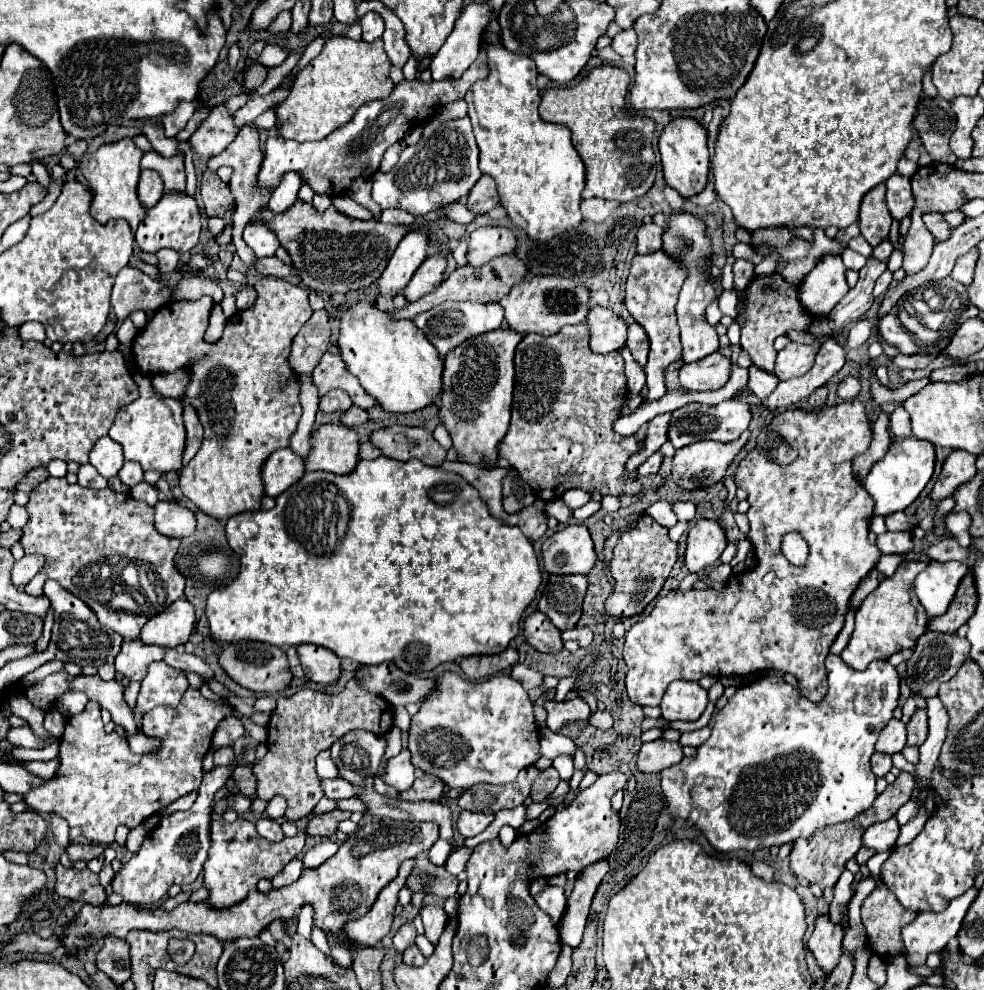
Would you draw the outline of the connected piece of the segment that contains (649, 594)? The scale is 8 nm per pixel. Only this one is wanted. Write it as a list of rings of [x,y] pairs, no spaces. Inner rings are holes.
[[[643,516],[631,530],[623,532],[613,554],[611,574],[615,578],[615,586],[605,600],[605,612],[615,618],[641,614],[649,606],[649,602],[657,598],[673,564],[677,562],[677,542],[667,536],[667,528],[663,528],[657,520]]]

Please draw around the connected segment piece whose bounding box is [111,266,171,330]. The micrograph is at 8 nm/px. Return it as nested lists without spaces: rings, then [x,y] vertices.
[[[125,266],[117,274],[117,280],[115,280],[115,286],[113,286],[113,294],[111,294],[111,306],[113,306],[115,314],[117,314],[117,326],[115,326],[115,330],[121,326],[123,318],[129,316],[131,312],[159,308],[161,304],[165,304],[169,300],[171,300],[171,290],[165,286],[165,282],[161,278],[159,280],[153,280],[147,274],[143,274],[141,270],[137,270],[133,266]]]

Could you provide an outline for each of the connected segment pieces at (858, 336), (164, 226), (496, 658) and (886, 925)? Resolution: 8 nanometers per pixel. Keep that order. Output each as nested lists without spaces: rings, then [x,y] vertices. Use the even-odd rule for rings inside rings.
[[[867,318],[855,322],[855,324],[851,326],[851,330],[849,330],[845,348],[847,348],[847,350],[853,350],[853,348],[859,348],[863,342],[867,342],[867,338],[871,336],[871,328],[873,328],[875,324],[877,324],[877,320],[871,322],[871,320],[867,320]],[[867,330],[869,330],[869,332],[867,332]]]
[[[165,194],[157,206],[153,206],[147,214],[147,218],[139,224],[137,232],[135,232],[135,240],[141,252],[151,252],[155,254],[161,248],[173,248],[179,254],[189,252],[191,248],[195,248],[195,244],[199,242],[199,234],[201,234],[201,216],[199,216],[199,208],[197,202],[191,196],[183,196],[183,194]]]
[[[507,648],[505,652],[499,654],[487,654],[487,656],[469,656],[461,660],[461,670],[465,672],[467,678],[471,680],[483,680],[489,678],[497,672],[509,670],[511,666],[517,664],[517,650]]]
[[[885,884],[875,886],[875,890],[865,898],[861,906],[861,920],[867,928],[867,942],[873,952],[881,958],[891,954],[903,954],[901,928],[915,920],[915,912],[909,912],[899,904],[899,900],[885,888]]]

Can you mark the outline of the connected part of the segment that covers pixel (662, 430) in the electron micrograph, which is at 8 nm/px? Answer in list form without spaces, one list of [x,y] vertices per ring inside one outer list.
[[[659,414],[649,422],[649,430],[647,436],[643,440],[643,450],[633,454],[627,462],[627,474],[631,474],[633,470],[637,470],[639,464],[643,464],[655,450],[659,450],[665,442],[667,442],[667,428],[669,428],[669,420],[671,414]]]

